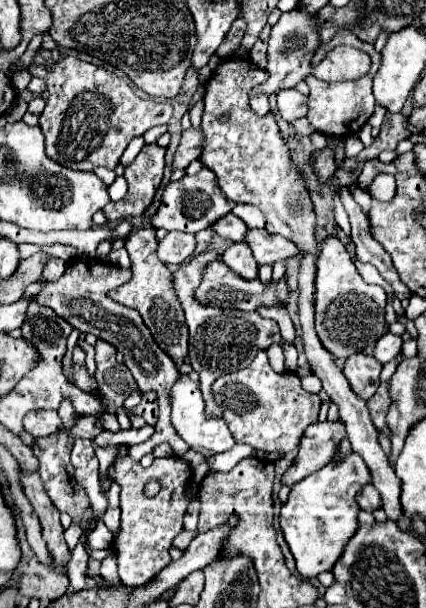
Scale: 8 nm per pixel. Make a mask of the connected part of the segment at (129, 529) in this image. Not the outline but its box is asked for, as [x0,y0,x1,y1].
[109,455,191,589]

